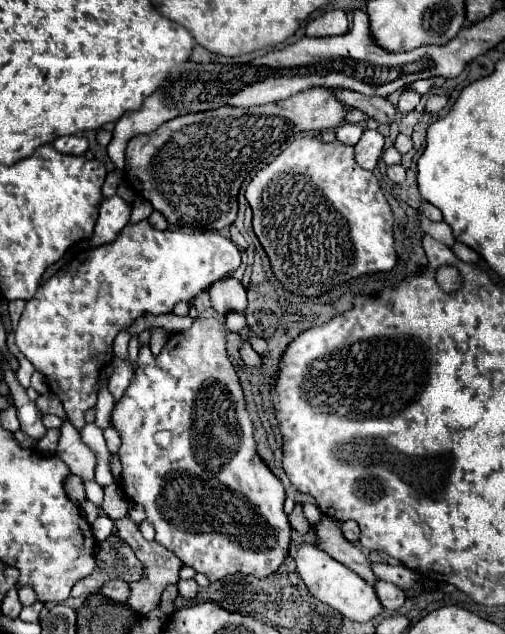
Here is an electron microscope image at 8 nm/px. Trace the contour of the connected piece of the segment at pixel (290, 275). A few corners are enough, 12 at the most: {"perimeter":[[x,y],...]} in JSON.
{"perimeter":[[299,136],[245,196],[277,280],[321,296],[397,264],[353,146]]}

